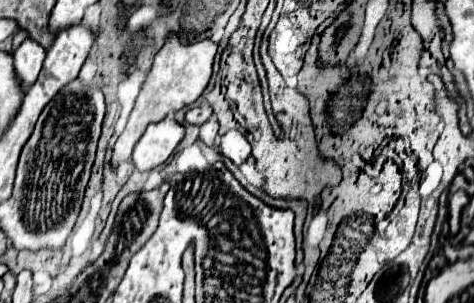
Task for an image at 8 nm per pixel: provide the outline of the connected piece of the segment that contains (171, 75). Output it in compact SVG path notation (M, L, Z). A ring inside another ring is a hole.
M172 32L168 36L166 44L162 46L162 50L154 58L152 70L150 70L150 74L148 74L148 78L136 98L134 110L130 112L128 124L114 144L112 168L118 168L122 162L126 162L132 156L132 150L134 150L136 142L140 140L140 136L144 134L148 124L160 122L170 112L178 112L180 108L192 104L206 90L208 80L212 76L212 62L214 62L216 52L218 52L218 42L214 42L212 38L204 38L194 44L182 44L178 34Z

